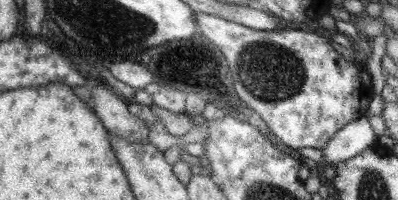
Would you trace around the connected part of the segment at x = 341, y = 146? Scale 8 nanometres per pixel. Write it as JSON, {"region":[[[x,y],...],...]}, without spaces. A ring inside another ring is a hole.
{"region":[[[368,118],[354,120],[334,134],[326,147],[322,147],[323,159],[328,165],[352,159],[376,140],[378,137]]]}

